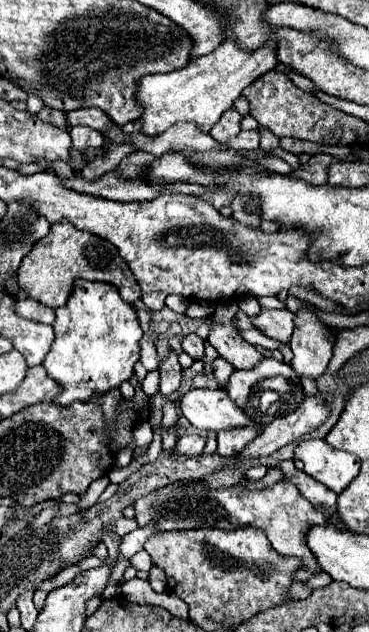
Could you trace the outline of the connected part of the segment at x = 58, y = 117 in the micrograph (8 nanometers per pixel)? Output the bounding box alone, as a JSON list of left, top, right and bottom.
[38,107,66,127]

